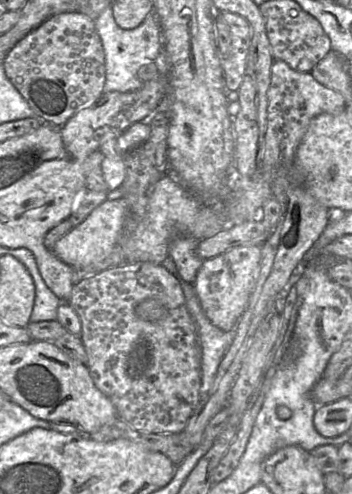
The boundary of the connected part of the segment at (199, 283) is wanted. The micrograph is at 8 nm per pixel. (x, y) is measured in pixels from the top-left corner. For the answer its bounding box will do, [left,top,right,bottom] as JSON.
[193,245,261,332]

